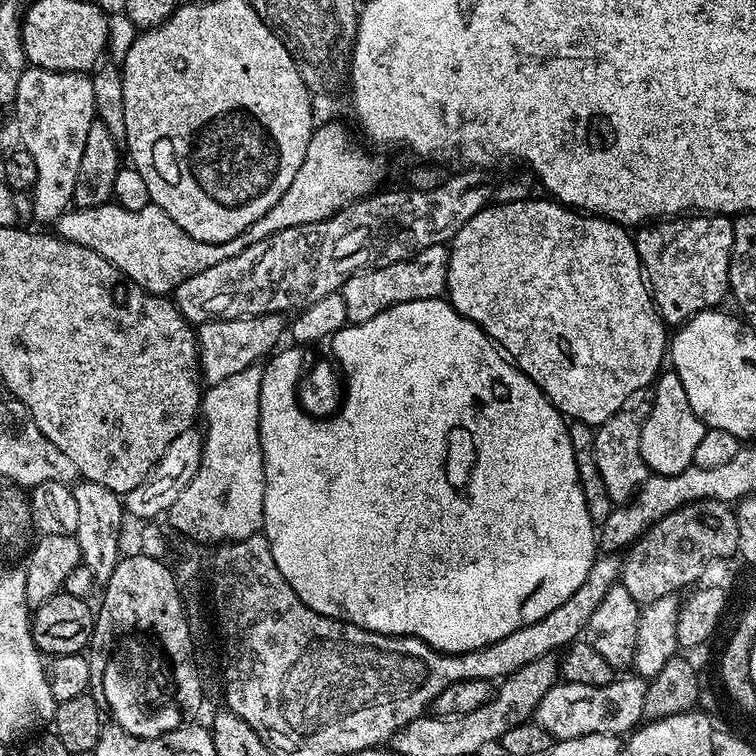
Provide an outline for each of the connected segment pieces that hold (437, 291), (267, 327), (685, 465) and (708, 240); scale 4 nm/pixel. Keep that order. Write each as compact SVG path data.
M439 244L430 246L430 250L422 250L417 256L412 256L408 260L355 272L345 280L339 293L346 306L348 324L361 324L370 322L374 314L382 314L382 310L390 310L390 306L398 306L402 302L443 297L447 286L448 248Z
M280 314L243 316L237 320L207 320L205 324L199 325L195 329L196 351L203 383L211 386L222 382L222 378L230 378L230 374L238 374L238 370L260 364L281 343L279 340L283 332L285 335L286 320Z
M661 371L655 381L655 388L656 393L652 396L652 409L649 410L648 417L643 417L640 426L642 458L646 462L649 473L658 476L673 476L693 467L694 450L698 442L702 442L706 426L694 414L686 398L686 390L682 390L682 382L676 372Z
M674 218L669 222L656 222L644 226L634 236L636 257L646 277L650 299L660 313L660 319L668 326L679 326L684 321L717 307L723 296L729 295L728 271L732 257L733 225L720 218Z

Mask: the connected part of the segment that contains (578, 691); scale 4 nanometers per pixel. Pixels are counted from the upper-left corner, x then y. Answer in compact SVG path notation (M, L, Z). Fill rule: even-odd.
M635 674L621 676L624 676L621 680L613 678L606 686L558 682L546 692L542 702L538 702L535 723L549 732L553 741L582 738L586 734L620 736L635 729L643 721L647 679Z

